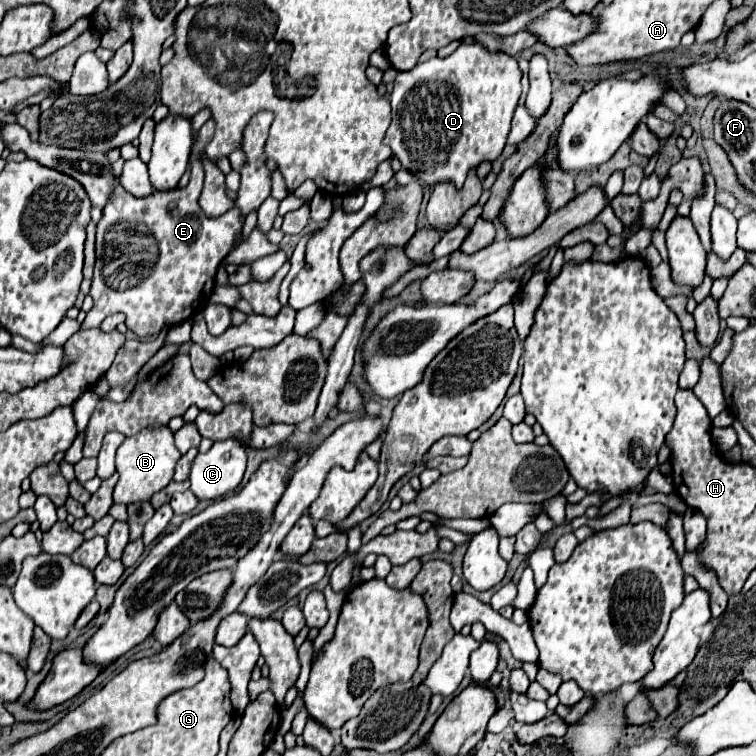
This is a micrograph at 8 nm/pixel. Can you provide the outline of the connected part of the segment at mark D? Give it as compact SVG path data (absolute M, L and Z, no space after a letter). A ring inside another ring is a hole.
M462 43L446 59L430 59L416 65L412 71L398 73L392 91L392 123L386 131L386 141L392 147L394 157L402 163L402 169L410 171L424 185L434 187L438 183L452 183L458 191L468 175L484 161L496 161L506 145L510 121L518 105L522 87L522 73L518 61L506 53L490 53L480 43Z

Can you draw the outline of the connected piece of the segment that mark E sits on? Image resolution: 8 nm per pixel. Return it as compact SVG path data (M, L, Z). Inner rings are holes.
M260 111L250 119L248 127L244 129L242 151L244 151L246 161L240 171L242 175L240 191L234 201L234 207L220 217L206 217L198 205L198 197L204 183L204 171L196 155L190 157L192 175L190 175L188 187L184 189L154 191L152 195L138 199L138 197L132 197L122 187L114 187L112 199L108 199L108 203L104 205L102 219L96 223L96 265L94 265L94 277L92 277L92 287L90 287L90 297L94 299L94 307L88 311L82 323L82 329L98 327L112 313L124 313L128 329L134 331L140 339L144 339L144 337L158 335L162 327L178 325L190 319L200 309L204 309L204 305L210 299L210 291L214 287L218 265L234 249L244 217L252 211L258 211L258 207L270 195L272 171L266 165L268 157L264 153L264 143L268 139L268 129L270 129L272 119L274 115L270 111Z

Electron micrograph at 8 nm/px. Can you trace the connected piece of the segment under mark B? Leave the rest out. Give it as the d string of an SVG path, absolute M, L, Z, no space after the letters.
M156 427L154 431L152 429L144 429L132 437L126 437L124 443L118 447L118 453L116 453L116 473L120 475L116 487L114 487L114 503L124 503L124 505L130 505L130 503L140 503L140 501L150 501L150 497L158 491L162 491L170 481L172 481L172 475L174 475L174 467L178 463L178 459L182 457L182 453L176 449L174 445L174 435L170 433L168 427Z

